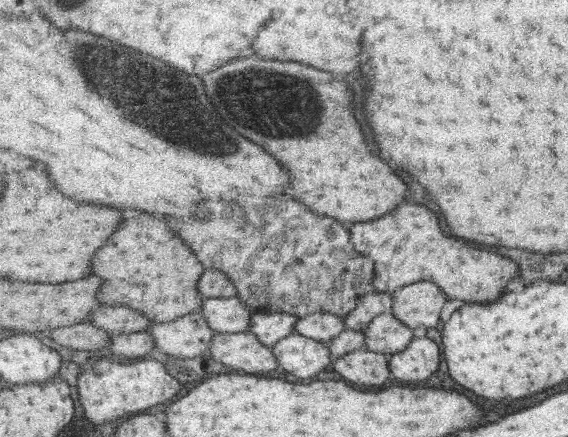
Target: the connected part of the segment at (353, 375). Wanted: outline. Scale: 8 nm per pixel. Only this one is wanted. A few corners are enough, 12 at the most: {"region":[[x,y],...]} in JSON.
{"region":[[357,349],[333,360],[335,373],[354,384],[389,380],[383,353]]}

